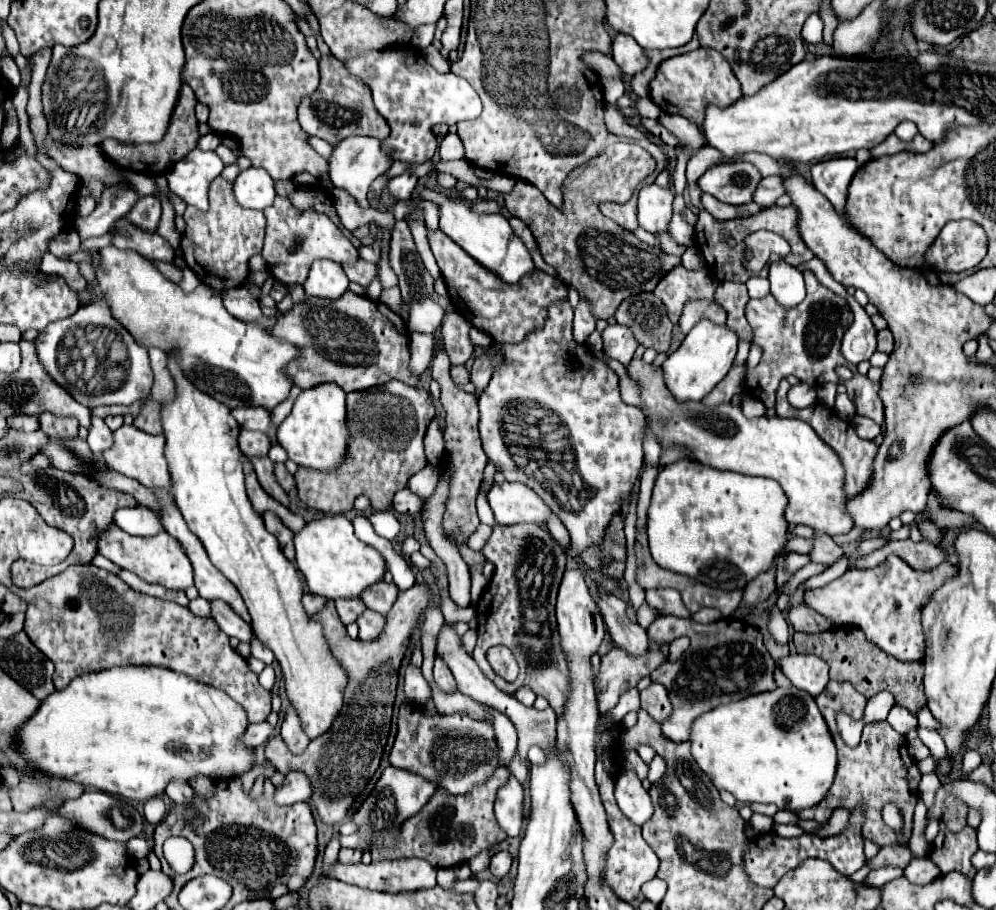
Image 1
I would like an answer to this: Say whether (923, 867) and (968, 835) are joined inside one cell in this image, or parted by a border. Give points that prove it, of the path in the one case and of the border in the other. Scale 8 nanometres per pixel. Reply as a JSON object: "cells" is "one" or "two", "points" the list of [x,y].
{"cells":"two","points":[[928,857],[938,866],[942,874]]}

